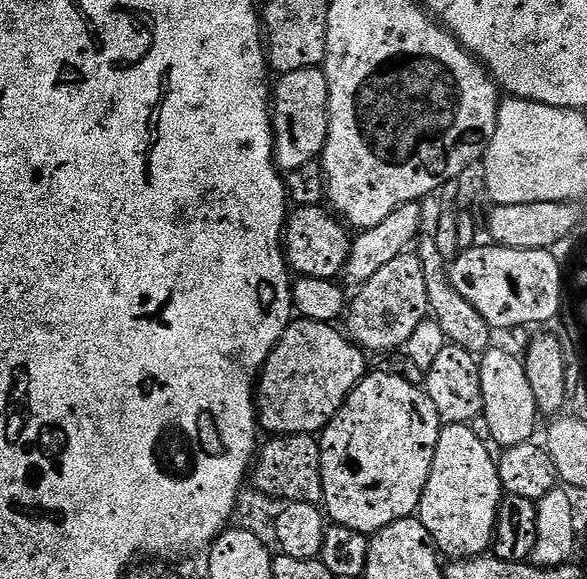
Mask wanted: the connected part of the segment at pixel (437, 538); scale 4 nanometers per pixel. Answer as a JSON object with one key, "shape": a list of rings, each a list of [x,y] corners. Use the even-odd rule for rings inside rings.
{"shape":[[[448,423],[440,430],[439,440],[431,458],[431,468],[419,498],[417,517],[425,525],[432,544],[447,557],[474,557],[484,554],[491,543],[495,531],[495,518],[501,515],[501,496],[503,486],[499,480],[496,460],[491,459],[487,447],[475,436],[475,431],[467,423]]]}

